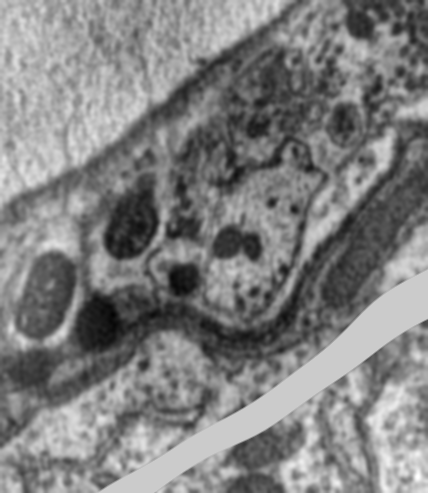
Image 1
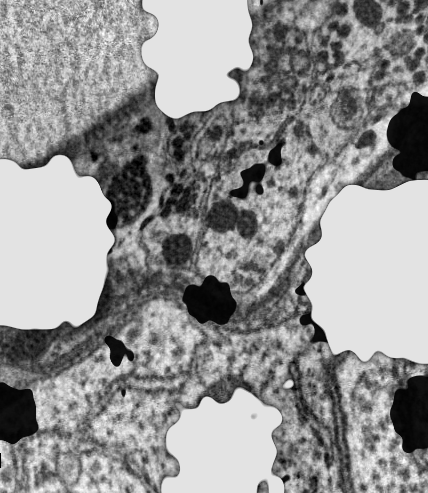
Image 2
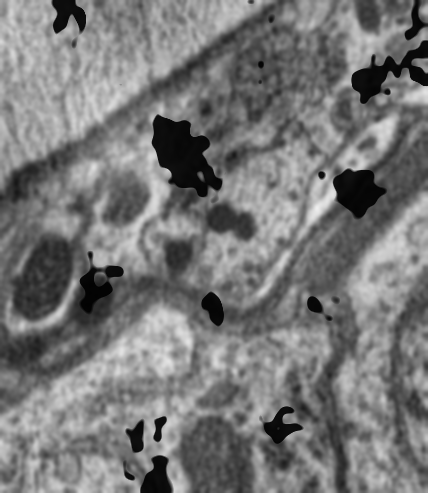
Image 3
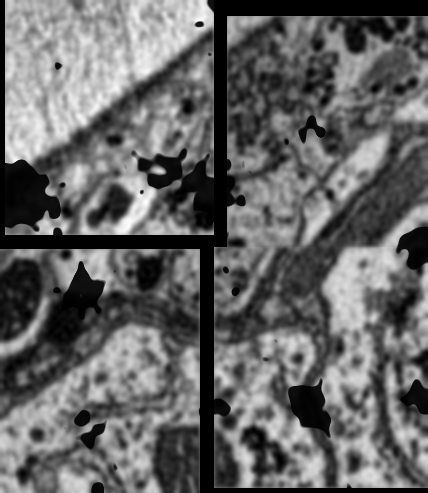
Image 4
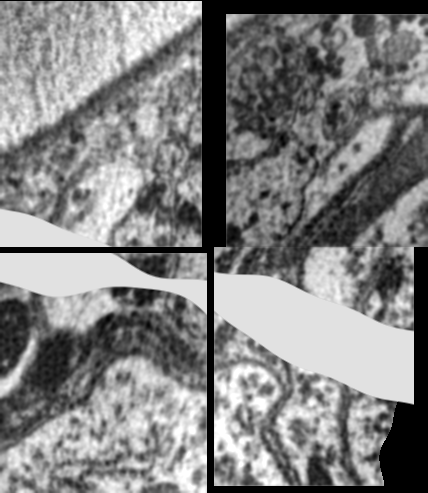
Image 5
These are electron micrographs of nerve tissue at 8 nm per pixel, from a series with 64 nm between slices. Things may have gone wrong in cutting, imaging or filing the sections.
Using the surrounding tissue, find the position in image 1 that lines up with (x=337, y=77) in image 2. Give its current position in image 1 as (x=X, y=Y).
(x=334, y=95)

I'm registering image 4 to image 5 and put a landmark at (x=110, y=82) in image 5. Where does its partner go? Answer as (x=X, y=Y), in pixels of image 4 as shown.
(x=121, y=100)

